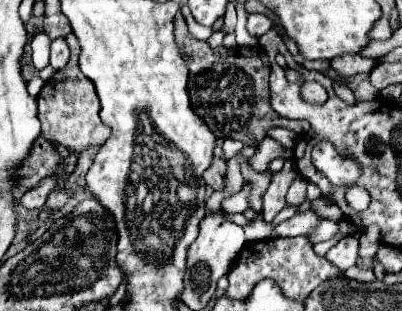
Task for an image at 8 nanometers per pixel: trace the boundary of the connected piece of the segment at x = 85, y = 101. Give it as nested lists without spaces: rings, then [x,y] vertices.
[[[74,34],[66,36],[66,42],[70,46],[70,62],[64,70],[58,70],[52,80],[44,84],[44,88],[38,94],[38,118],[42,122],[42,134],[50,142],[58,142],[66,146],[68,150],[76,150],[78,154],[88,146],[104,144],[110,136],[110,128],[100,120],[100,100],[96,94],[96,88],[78,68],[78,54],[80,46]]]

